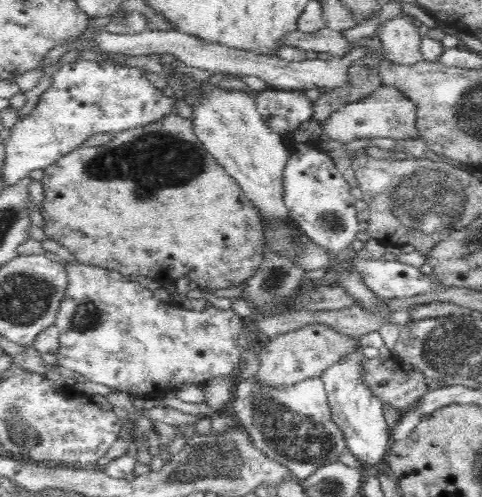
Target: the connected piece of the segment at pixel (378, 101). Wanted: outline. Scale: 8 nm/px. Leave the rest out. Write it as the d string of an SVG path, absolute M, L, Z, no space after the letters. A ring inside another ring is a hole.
M382 85L372 94L335 110L323 121L321 138L337 140L344 144L362 138L394 138L404 140L420 137L416 126L417 106L400 89Z

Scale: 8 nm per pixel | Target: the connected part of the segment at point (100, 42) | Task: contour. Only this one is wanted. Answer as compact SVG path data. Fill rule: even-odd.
M102 27L93 36L93 42L101 52L112 52L126 56L141 56L156 54L163 58L175 58L184 63L187 67L201 68L208 70L210 74L222 72L223 74L258 76L266 82L267 89L285 90L285 91L306 91L311 88L333 88L343 87L348 80L348 69L352 62L364 57L367 48L357 46L352 49L350 54L343 58L328 57L322 58L320 55L316 60L304 60L296 62L287 62L278 55L258 55L250 50L238 50L237 48L228 48L220 44L204 42L196 37L184 34L176 29L169 31L150 31L146 30L138 34L114 34L108 32Z

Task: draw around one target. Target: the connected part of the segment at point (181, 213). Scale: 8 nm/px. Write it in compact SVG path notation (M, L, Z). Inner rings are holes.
M170 114L150 124L119 132L114 140L102 146L75 148L58 159L56 163L46 167L43 174L42 186L45 195L40 213L45 222L44 234L48 239L68 248L81 264L97 265L99 268L117 271L128 277L131 275L150 277L161 283L190 276L190 279L198 283L200 289L213 292L215 289L238 286L250 279L264 260L264 227L262 227L258 208L253 205L241 186L224 170L224 167L220 166L203 147L194 133L192 121L178 114Z

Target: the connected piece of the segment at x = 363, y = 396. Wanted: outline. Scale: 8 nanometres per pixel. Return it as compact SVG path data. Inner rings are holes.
M358 348L344 355L336 364L329 366L320 376L327 391L332 421L342 429L348 450L362 463L363 469L370 466L372 468L382 460L384 462L388 444L392 441L388 424L382 415L383 403L371 393L370 387L362 379L364 372L362 362L365 359Z

